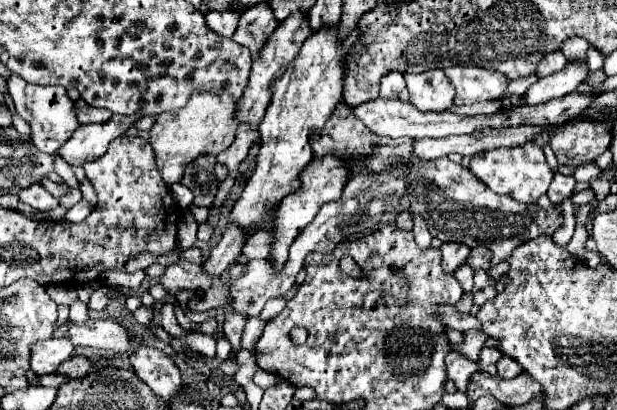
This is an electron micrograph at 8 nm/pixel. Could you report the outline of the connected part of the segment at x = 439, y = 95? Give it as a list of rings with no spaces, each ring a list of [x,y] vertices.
[[[433,69],[421,75],[405,73],[407,89],[409,89],[409,103],[419,111],[447,111],[453,105],[455,89],[447,81],[441,69]]]

